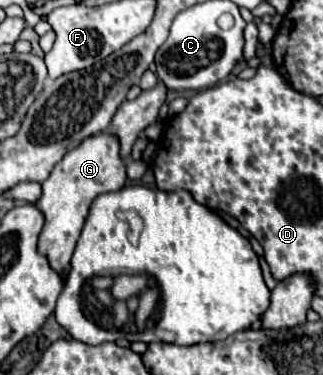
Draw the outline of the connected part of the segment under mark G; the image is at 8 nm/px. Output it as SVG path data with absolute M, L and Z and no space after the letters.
M103 132L97 136L89 136L77 148L69 150L63 160L53 168L51 176L41 184L43 192L35 206L45 218L43 230L39 234L39 252L49 260L49 266L67 280L71 268L71 254L89 214L93 200L99 194L115 192L125 186L125 164L119 156L119 142L113 134Z

